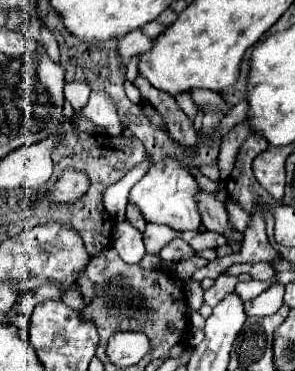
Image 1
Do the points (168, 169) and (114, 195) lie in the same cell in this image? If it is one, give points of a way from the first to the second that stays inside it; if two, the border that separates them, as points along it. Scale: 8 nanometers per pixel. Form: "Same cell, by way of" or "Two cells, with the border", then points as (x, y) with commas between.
Two cells, with the border (129, 202), (128, 195), (130, 189), (140, 179), (142, 179), (144, 175), (146, 175), (150, 167), (154, 164)

